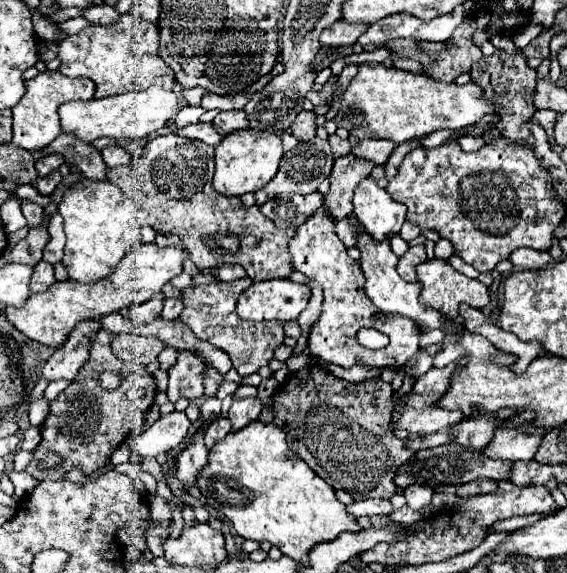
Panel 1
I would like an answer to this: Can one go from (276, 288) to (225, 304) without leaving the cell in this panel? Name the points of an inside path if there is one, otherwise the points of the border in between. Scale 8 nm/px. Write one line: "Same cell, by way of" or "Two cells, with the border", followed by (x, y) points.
Two cells, with the border (254, 282), (239, 297), (238, 306), (236, 306), (237, 317), (254, 322), (284, 322)

